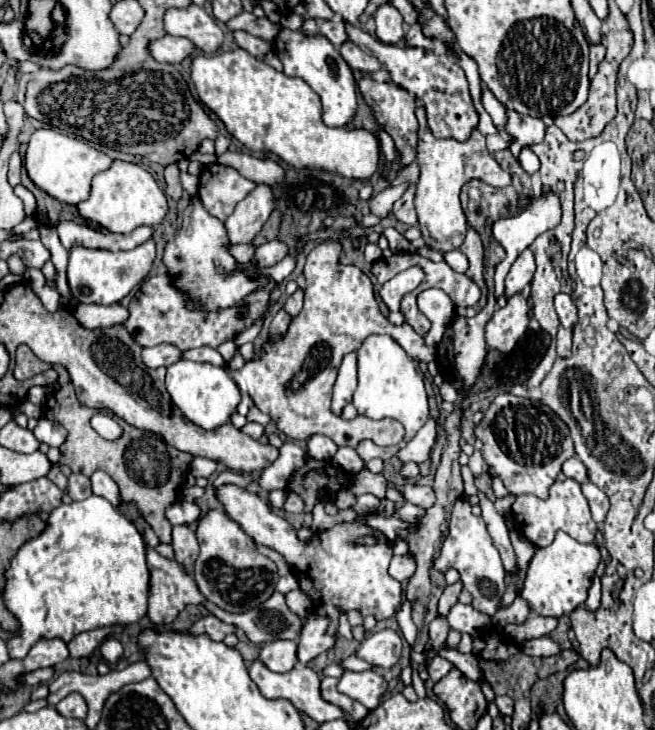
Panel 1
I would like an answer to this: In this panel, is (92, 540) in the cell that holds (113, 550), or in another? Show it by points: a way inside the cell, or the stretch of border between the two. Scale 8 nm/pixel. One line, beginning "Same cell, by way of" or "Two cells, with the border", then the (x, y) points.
Same cell, by way of (90, 551)

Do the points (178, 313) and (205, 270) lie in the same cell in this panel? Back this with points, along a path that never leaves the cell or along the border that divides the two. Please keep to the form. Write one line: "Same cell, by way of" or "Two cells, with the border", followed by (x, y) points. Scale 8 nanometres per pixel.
Two cells, with the border (163, 268), (167, 275), (171, 277), (171, 285), (186, 298), (186, 306), (189, 309), (199, 308), (204, 312), (219, 312), (230, 308), (239, 309)

